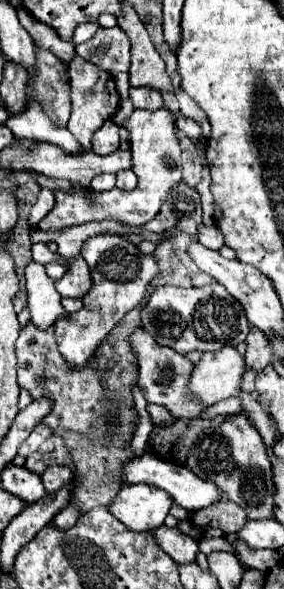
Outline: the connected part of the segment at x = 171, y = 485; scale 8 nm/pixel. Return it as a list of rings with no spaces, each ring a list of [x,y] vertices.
[[[143,453],[141,457],[135,457],[131,463],[127,463],[127,467],[123,469],[123,483],[149,483],[155,485],[163,491],[167,491],[175,503],[179,503],[181,507],[185,507],[187,511],[199,511],[205,507],[211,507],[215,503],[219,503],[223,499],[223,491],[205,479],[199,479],[195,473],[191,473],[187,467],[171,463],[167,459],[161,459],[155,453]]]

